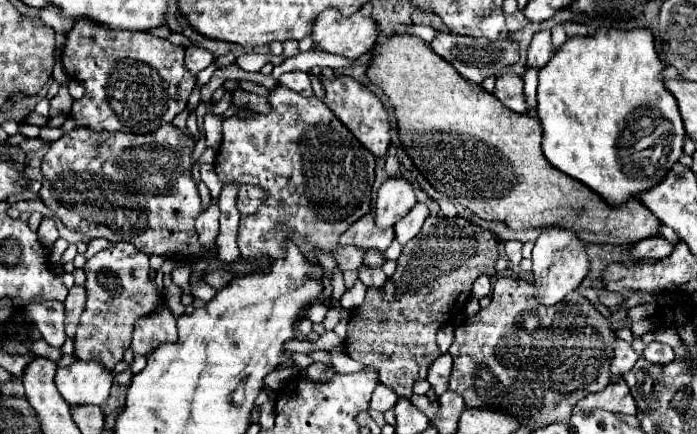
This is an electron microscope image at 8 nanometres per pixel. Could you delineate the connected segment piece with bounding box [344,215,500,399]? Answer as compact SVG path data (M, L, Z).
M430 215L422 225L420 235L410 239L410 243L406 243L406 247L402 249L402 255L398 257L398 267L394 275L386 281L386 285L368 287L364 303L352 311L344 345L346 353L358 363L374 367L380 373L380 383L390 387L398 397L410 399L412 383L418 379L426 379L430 363L442 355L436 343L436 333L446 323L452 323L460 313L464 313L464 305L460 303L462 299L470 297L472 283L480 275L496 275L496 261L500 259L498 245L498 237L492 231L474 231L474 225L466 219L446 219Z

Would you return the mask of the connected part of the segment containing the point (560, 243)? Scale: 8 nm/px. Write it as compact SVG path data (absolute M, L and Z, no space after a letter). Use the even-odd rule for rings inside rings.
M546 227L542 229L542 235L536 239L534 251L532 251L532 273L534 273L534 285L536 285L536 299L542 305L556 305L560 303L570 291L578 289L582 279L588 275L590 269L590 257L586 255L586 245L574 231L566 231L564 227Z

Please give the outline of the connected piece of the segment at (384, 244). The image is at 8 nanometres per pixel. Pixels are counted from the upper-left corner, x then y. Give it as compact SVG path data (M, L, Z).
M370 211L368 215L352 223L352 227L342 235L340 245L356 245L362 249L386 251L392 241L394 241L394 229L388 227L388 231L382 231L374 223L374 211Z

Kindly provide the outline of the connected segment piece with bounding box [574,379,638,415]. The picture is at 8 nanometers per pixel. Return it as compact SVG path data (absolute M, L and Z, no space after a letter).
M618 379L618 383L612 381L602 391L582 397L574 407L574 413L586 411L586 409L606 409L606 411L622 413L622 415L638 413L634 397L630 395L630 387L626 387L624 379Z

